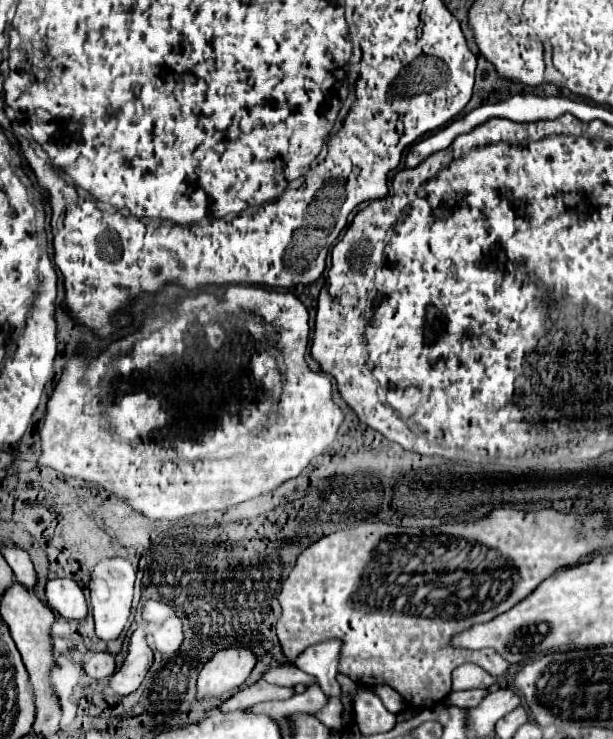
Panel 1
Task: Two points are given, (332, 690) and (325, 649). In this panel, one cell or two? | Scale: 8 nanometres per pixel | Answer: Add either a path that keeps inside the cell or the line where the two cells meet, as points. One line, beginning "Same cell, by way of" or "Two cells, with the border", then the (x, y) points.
Same cell, by way of (324, 679)

